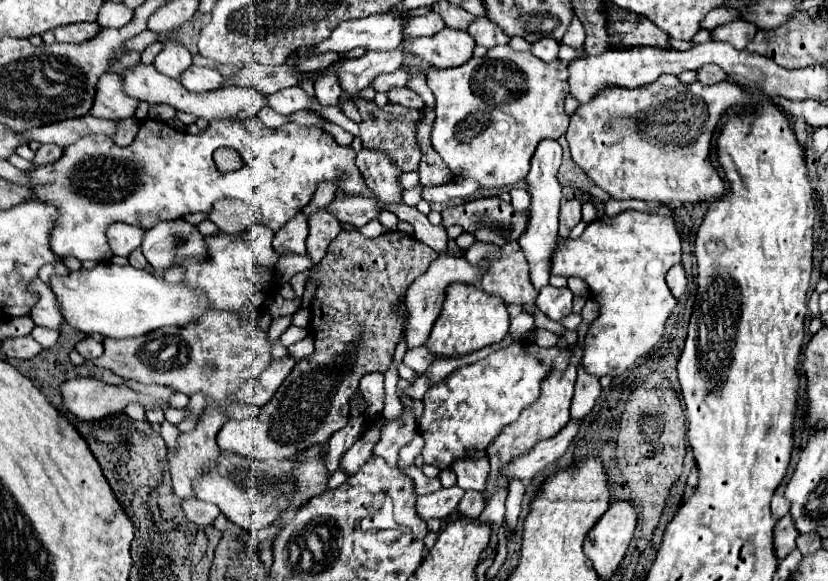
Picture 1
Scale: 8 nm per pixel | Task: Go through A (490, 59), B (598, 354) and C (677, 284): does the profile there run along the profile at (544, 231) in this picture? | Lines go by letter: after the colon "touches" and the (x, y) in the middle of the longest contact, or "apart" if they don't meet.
A: touches (534, 152)
B: touches (551, 255)
C: apart

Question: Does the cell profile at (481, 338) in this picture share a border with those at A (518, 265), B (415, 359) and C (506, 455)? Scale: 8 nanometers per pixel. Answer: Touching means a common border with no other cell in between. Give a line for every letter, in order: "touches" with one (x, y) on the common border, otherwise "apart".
A: touches (495, 295)
B: touches (430, 351)
C: apart

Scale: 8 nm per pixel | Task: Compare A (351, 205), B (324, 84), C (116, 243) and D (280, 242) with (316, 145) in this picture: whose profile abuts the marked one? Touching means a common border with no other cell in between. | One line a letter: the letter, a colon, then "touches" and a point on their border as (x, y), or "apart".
A: touches (352, 195)
B: apart
C: touches (115, 223)
D: touches (287, 223)

